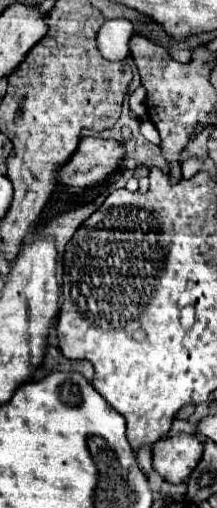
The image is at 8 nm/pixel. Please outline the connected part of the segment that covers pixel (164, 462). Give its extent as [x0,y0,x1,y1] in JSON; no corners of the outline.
[153,432,201,484]

